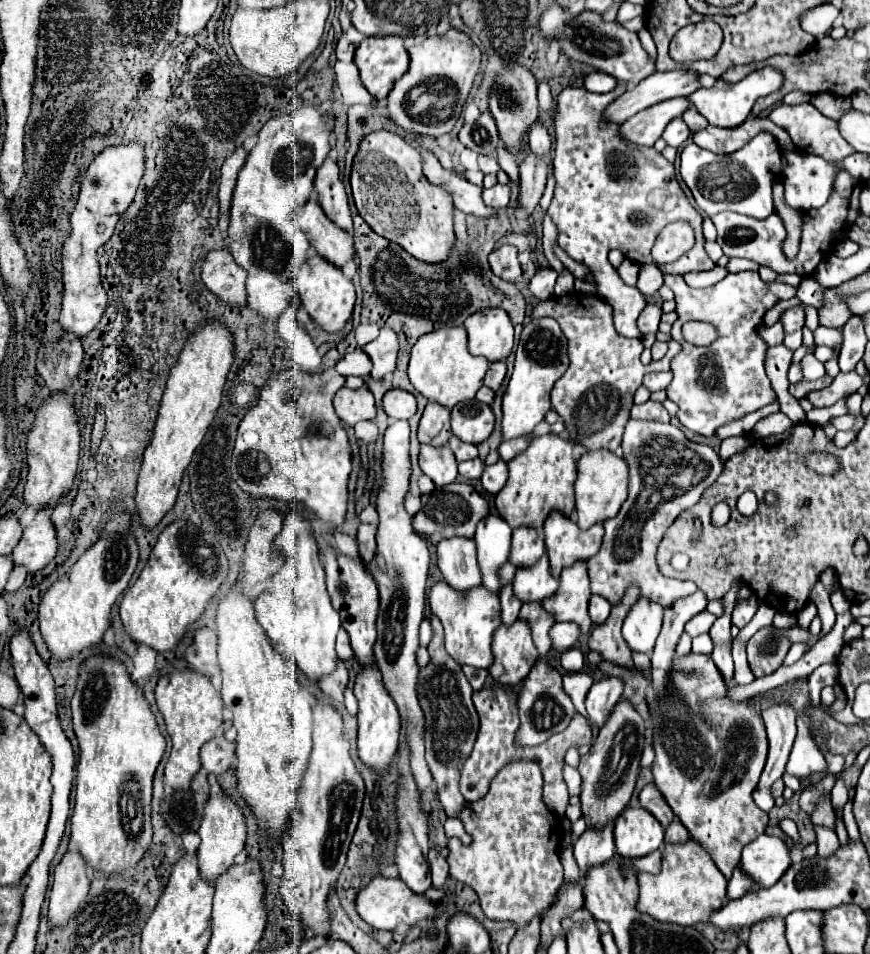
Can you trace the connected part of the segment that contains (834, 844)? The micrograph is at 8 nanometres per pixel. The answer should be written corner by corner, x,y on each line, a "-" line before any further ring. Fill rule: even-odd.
814,827
816,829
816,835
818,835
818,857
822,859
828,859
830,855
834,855
840,847
838,843
838,837
832,829
826,829
826,827

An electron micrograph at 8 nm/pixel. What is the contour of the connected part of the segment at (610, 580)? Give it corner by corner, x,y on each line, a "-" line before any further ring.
630,419
626,423
622,449
624,459
630,465
630,491
620,513
604,521
606,535
602,549
588,561
592,593
602,595
616,605
622,601
626,589
636,585
640,589
640,597
660,603
662,607
670,607
674,601
692,595
696,585
692,581
664,577
654,561
656,547
664,531
670,527
670,515
678,515
696,505
702,493
722,473
724,461
712,447
688,441
684,433
670,423

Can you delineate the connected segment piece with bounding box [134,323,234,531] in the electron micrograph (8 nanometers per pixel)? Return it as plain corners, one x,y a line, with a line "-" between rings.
208,323
188,339
176,367
170,371
154,425
154,437
144,451
134,497
140,525
146,531
154,529
176,503
182,475
220,405
226,375
232,365
232,355
232,335
220,323

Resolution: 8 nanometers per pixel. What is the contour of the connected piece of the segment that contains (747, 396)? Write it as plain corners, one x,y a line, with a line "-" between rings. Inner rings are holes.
756,271
730,273
706,289
688,287
682,275
664,275
664,285
676,295
678,319
672,325
672,339
682,345
682,351
670,365
674,379
666,387
668,399
678,405
676,417
680,423
702,437
712,437
720,425
772,403
776,393
764,373
766,343
758,337
756,329
764,323
764,313
778,299
768,291
760,275
-
686,321
708,321
718,329
720,337
710,347
690,345
680,331

